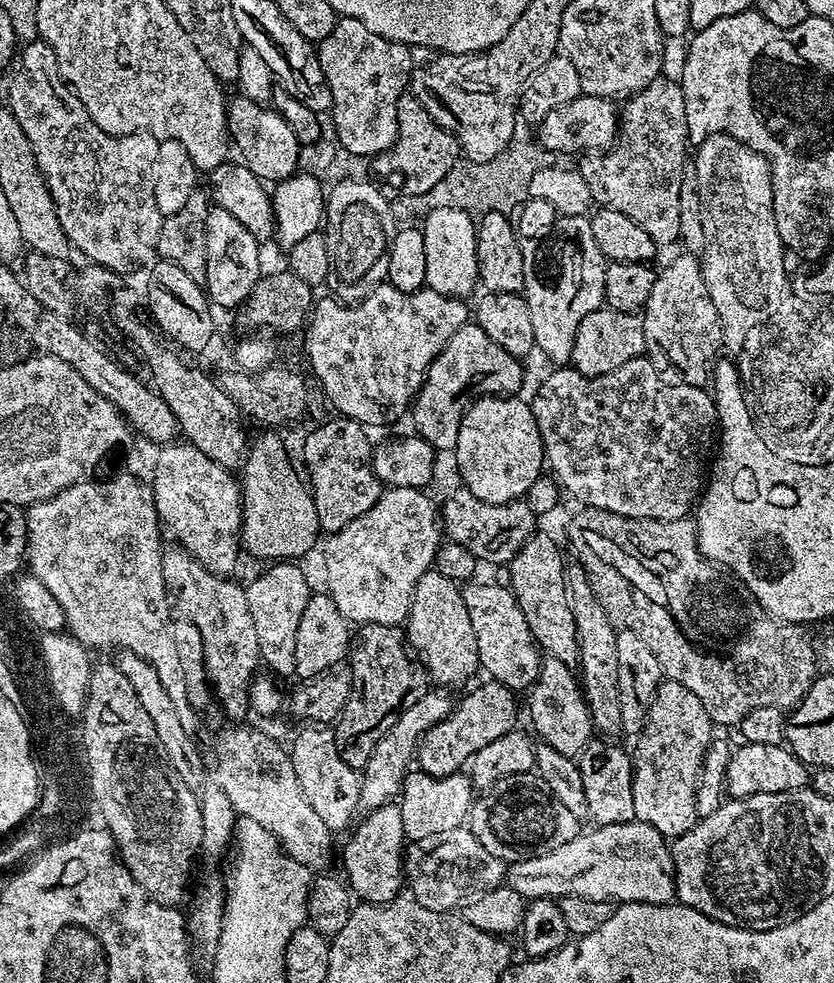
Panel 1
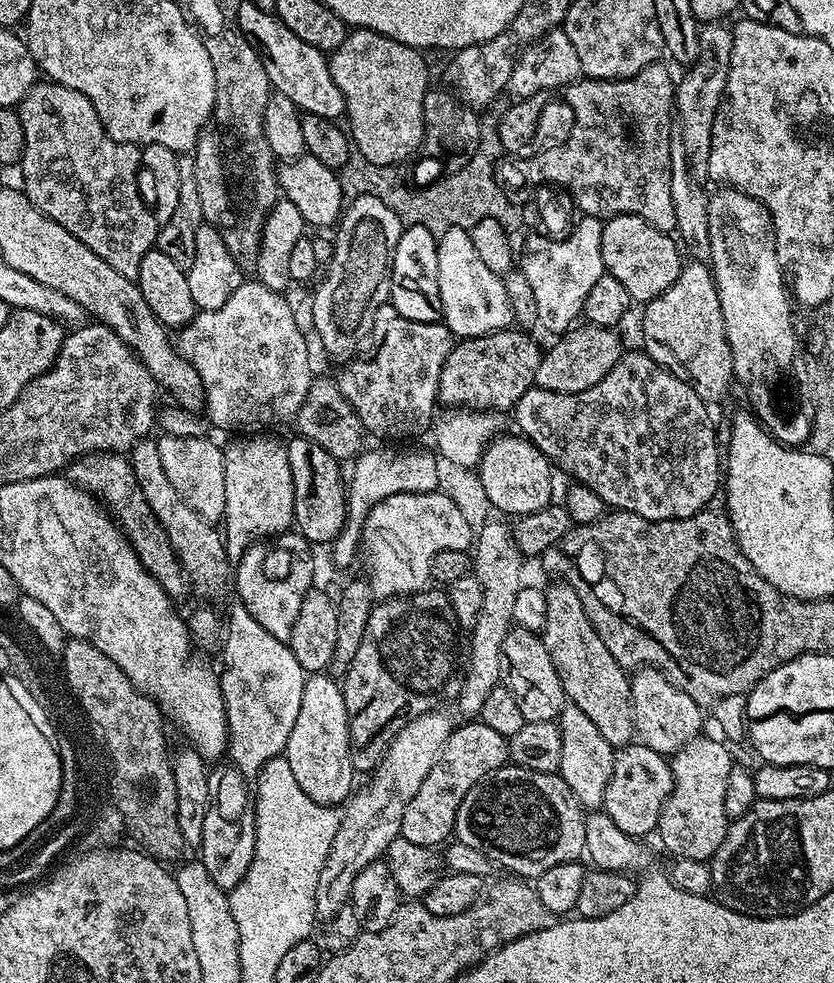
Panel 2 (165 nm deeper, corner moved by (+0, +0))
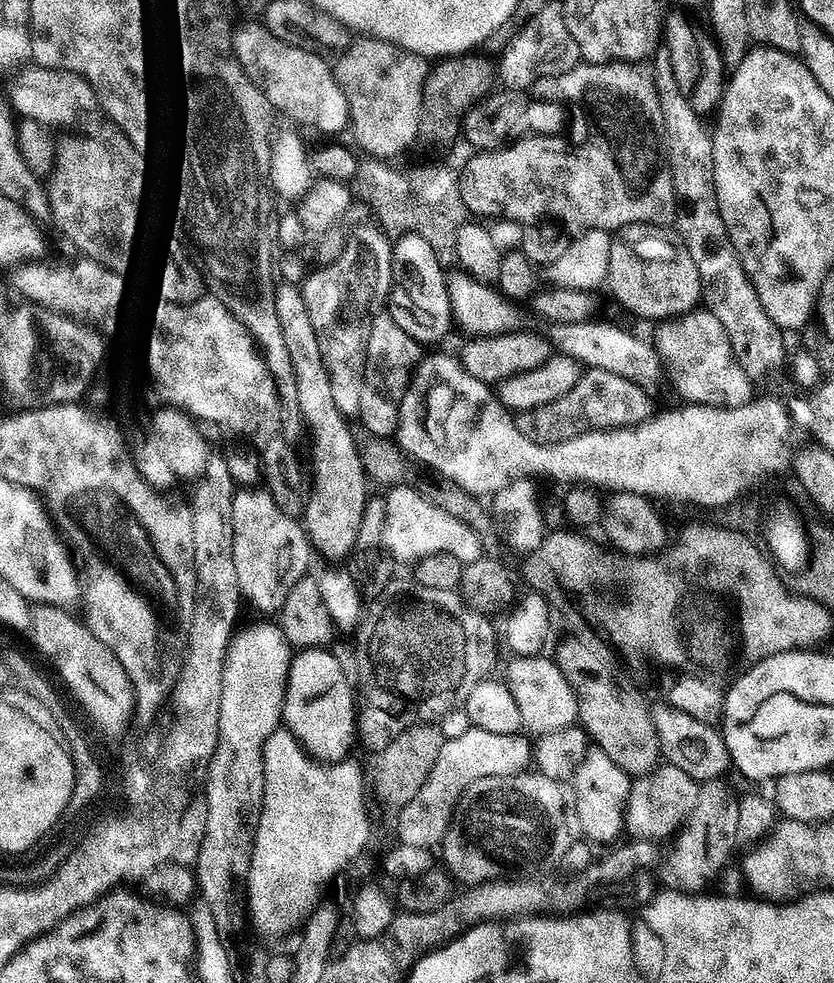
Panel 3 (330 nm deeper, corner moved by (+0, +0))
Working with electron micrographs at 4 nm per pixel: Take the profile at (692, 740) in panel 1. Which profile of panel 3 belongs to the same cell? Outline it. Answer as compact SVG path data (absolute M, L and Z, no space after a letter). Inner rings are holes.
M704 782L700 784L698 802L694 810L684 821L676 840L676 857L672 860L672 868L676 871L676 880L685 892L700 894L704 888L724 867L732 856L732 847L737 847L736 810L737 805L728 801L728 792L720 782Z

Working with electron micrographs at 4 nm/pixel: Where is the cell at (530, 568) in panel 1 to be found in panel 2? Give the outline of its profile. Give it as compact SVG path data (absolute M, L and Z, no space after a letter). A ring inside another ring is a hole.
M552 582L544 596L542 639L570 704L594 722L606 742L613 746L633 743L636 723L632 717L629 673L614 662L614 654L610 654L602 638L598 638L598 630L594 630L582 606L582 598L578 598L568 584Z

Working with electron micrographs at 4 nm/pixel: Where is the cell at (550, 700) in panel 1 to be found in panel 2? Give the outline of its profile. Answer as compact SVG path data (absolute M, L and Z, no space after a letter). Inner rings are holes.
M566 704L560 712L557 724L562 734L562 759L558 775L570 786L574 798L588 810L596 810L604 803L606 786L613 773L614 746L602 737L597 726L578 707Z

